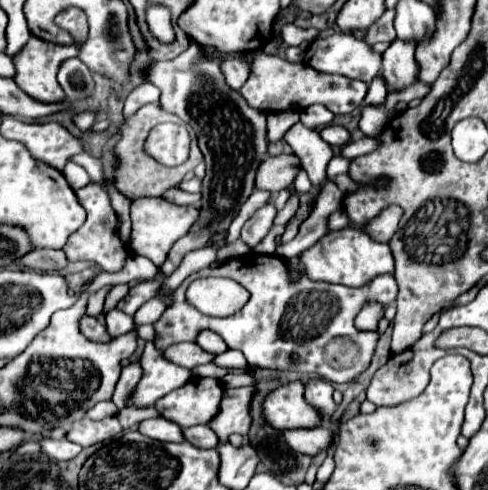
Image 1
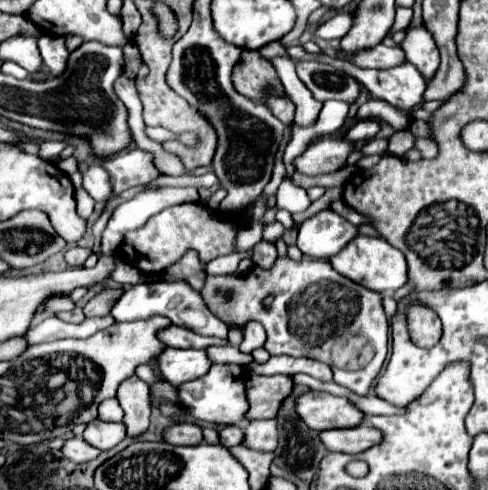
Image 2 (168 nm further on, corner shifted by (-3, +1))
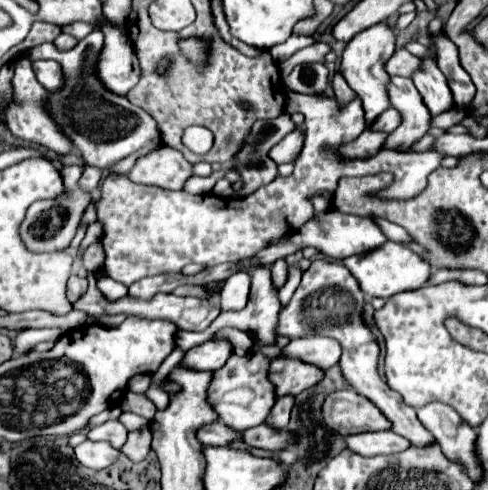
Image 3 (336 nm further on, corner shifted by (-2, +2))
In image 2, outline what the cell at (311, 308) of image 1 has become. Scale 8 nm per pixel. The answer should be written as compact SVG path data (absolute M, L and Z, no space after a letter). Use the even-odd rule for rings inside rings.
M279 257L277 263L271 267L271 271L253 267L247 275L239 275L239 277L229 277L229 275L207 275L205 287L201 291L205 303L209 305L209 309L221 317L227 325L239 325L241 329L245 327L247 321L259 321L265 331L267 331L267 341L265 341L265 349L271 355L291 355L291 357L311 357L311 359L319 359L325 361L333 367L333 379L335 383L339 383L341 387L353 391L355 395L373 395L375 393L375 377L379 375L385 355L387 355L387 341L389 341L389 323L385 317L385 311L381 307L381 295L365 289L363 285L353 283L351 279L347 279L345 275L333 271L331 263L325 259L309 259L305 257L303 261L293 261L289 257ZM227 293L231 293L231 303L227 301ZM267 295L273 295L273 303L269 309L265 309L261 303ZM345 329L345 331L343 331ZM343 333L351 333L351 335L363 335L373 343L373 359L369 361L367 367L363 369L339 369L333 365L331 361L331 347L335 343L335 339Z

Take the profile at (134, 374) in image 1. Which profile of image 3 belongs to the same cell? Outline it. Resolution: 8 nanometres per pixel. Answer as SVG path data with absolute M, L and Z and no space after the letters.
M148 426L140 428L140 430L134 430L128 434L128 440L126 444L122 446L122 452L134 460L134 462L140 462L146 458L148 450L150 450L150 442L152 442L152 434L148 430Z

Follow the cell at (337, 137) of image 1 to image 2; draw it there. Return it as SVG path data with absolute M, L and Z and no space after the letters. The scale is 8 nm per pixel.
M367 119L367 121L359 121L355 123L349 131L347 131L347 139L353 143L361 143L361 141L369 141L373 139L381 129L381 123L375 119Z

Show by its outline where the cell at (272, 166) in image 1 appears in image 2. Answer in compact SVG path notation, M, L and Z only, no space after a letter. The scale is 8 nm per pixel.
M323 139L311 145L301 157L297 157L297 171L305 175L323 175L333 173L345 167L347 157L353 153L355 145L347 139Z

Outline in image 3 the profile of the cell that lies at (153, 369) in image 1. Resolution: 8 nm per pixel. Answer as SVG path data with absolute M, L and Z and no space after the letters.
M210 340L184 352L180 366L186 370L194 370L194 372L196 370L210 372L210 370L218 370L220 366L224 366L230 354L232 354L232 346L226 340Z

